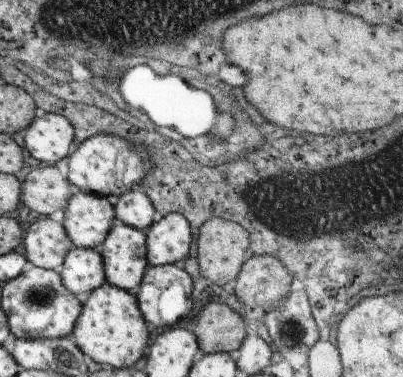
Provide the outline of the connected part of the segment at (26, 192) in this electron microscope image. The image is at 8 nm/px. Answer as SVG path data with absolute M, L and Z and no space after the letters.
M55 165L28 169L21 175L22 200L41 215L65 211L74 193L70 181Z

